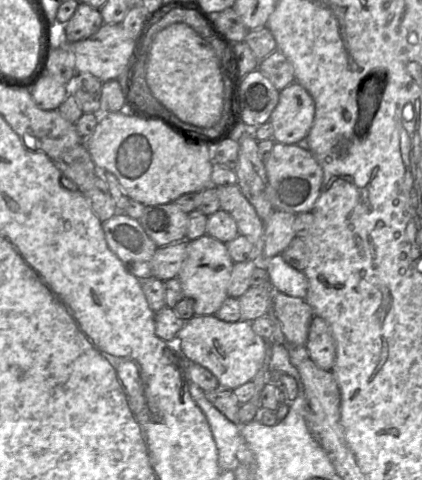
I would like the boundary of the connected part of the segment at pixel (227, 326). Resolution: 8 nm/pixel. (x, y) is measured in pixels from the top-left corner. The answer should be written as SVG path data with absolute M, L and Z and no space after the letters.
M194 315L177 334L176 346L186 361L208 369L219 385L233 390L251 381L263 365L268 342L256 334L249 321L225 322L216 315Z

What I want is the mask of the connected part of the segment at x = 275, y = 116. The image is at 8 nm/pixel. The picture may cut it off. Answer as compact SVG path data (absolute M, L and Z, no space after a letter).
M294 81L279 93L279 101L270 115L273 140L297 144L307 138L315 118L315 103L309 92Z

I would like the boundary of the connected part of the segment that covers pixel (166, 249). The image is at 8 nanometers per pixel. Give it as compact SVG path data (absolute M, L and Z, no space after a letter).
M187 241L158 247L150 261L151 276L161 281L177 278L186 257Z

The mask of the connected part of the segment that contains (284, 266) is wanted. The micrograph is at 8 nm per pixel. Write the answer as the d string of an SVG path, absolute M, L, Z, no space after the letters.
M281 254L258 262L266 268L273 289L288 296L306 298L307 278L303 272L291 267Z

